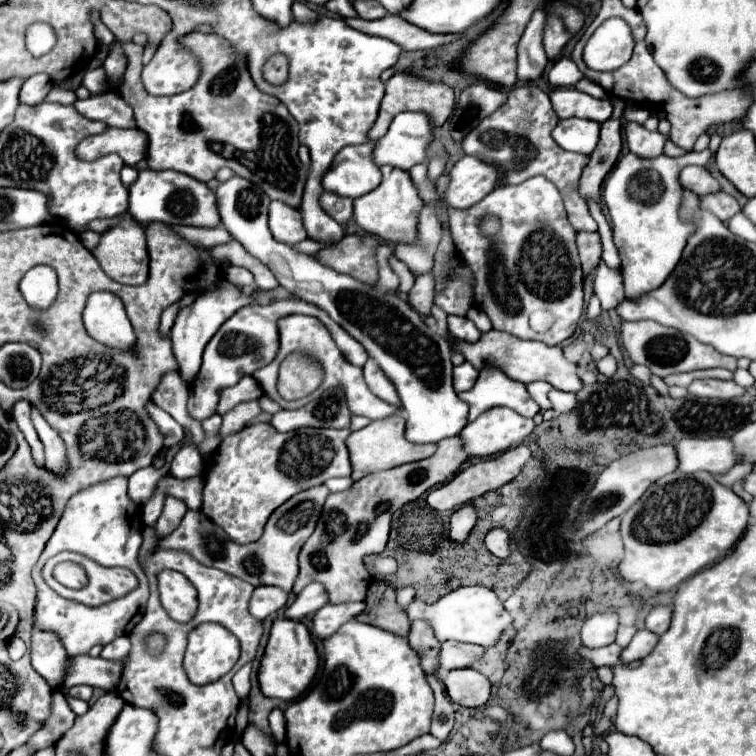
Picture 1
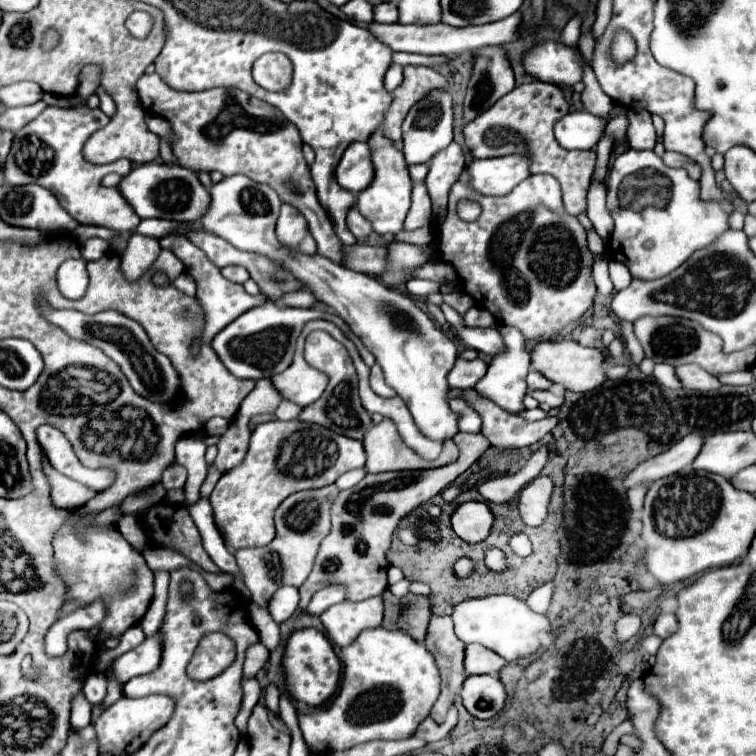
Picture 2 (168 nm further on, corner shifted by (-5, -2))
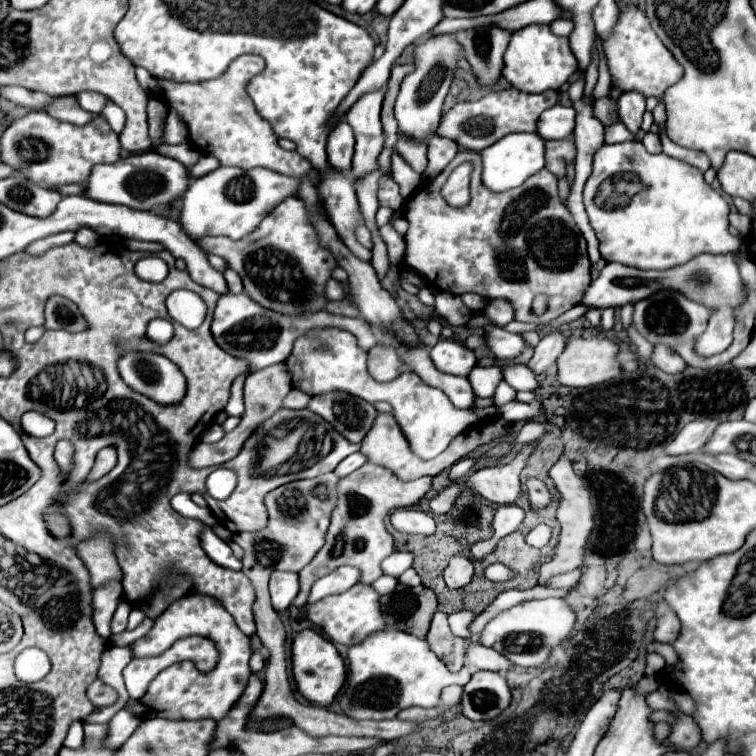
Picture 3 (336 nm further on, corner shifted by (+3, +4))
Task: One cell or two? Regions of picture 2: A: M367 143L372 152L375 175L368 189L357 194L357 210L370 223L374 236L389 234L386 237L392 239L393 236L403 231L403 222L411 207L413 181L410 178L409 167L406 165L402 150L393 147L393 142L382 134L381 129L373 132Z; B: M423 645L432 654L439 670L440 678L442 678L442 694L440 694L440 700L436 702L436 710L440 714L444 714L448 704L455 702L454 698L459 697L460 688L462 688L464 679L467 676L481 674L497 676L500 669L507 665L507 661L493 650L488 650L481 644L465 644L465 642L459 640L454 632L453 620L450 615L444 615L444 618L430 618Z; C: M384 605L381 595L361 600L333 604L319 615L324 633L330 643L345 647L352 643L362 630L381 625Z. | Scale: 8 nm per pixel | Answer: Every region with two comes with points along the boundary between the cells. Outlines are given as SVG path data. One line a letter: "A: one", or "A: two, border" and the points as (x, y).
A: one
B: two, border (465, 644), (463, 649), (463, 669), (467, 675)
C: one

